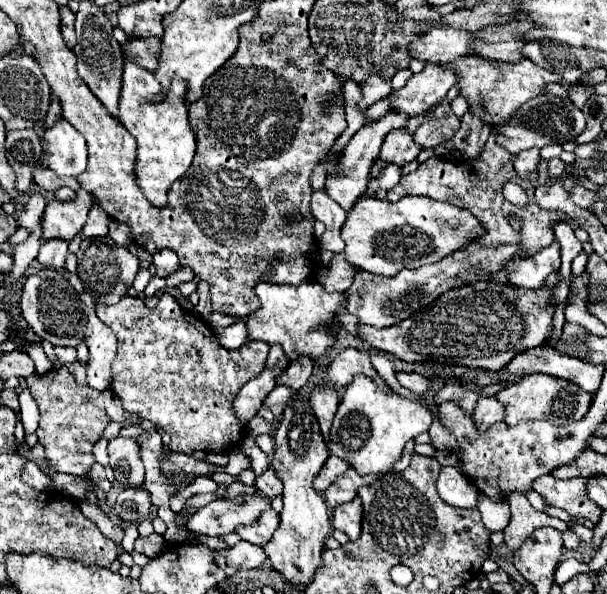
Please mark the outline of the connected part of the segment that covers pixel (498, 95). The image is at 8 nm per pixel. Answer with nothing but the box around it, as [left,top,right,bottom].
[446,56,562,124]

